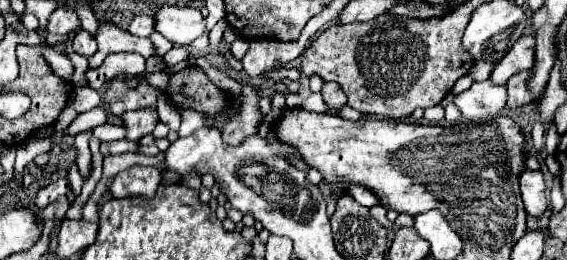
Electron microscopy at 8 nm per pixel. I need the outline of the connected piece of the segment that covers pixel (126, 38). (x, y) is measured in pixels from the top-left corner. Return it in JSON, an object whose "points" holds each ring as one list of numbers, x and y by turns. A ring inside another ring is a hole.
{"points":[[103,18,99,20,99,28,95,32,95,40,99,44,99,50,89,58,89,66,97,68,101,66,103,58,111,52,137,52,145,58,153,56,153,44,149,38,133,36,131,32,119,28,115,22]]}

